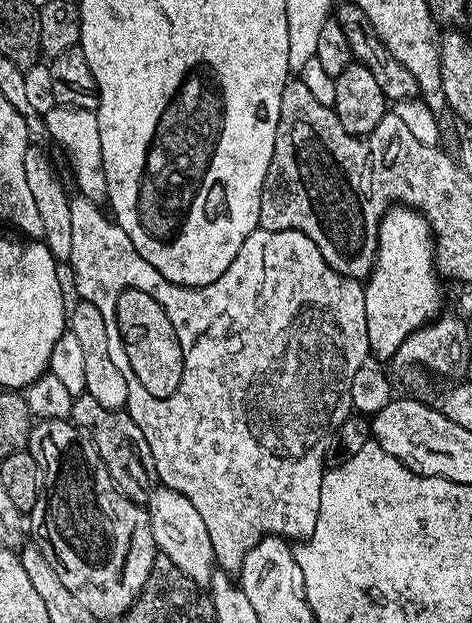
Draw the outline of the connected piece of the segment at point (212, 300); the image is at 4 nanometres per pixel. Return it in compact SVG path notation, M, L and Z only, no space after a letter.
M75 194L71 196L69 219L73 221L73 254L70 267L75 267L75 288L82 299L89 301L97 310L101 310L101 318L105 318L105 330L109 333L109 355L117 365L117 370L129 382L129 398L126 411L141 426L141 434L145 434L145 442L149 442L149 450L153 454L155 475L158 483L164 488L177 490L205 518L205 530L209 530L209 542L213 542L215 563L228 574L238 573L239 567L245 562L245 554L265 536L281 536L288 542L302 542L313 534L313 526L317 526L317 514L321 510L321 482L325 465L323 455L329 446L331 435L352 415L350 387L357 370L368 363L371 347L369 334L365 326L365 294L363 284L358 280L337 274L325 258L321 258L321 250L304 232L281 230L270 232L264 228L256 228L245 242L241 242L241 250L237 250L237 258L229 262L229 268L217 282L204 288L186 288L180 284L169 282L137 254L133 242L129 242L129 234L121 230L114 219L100 205L89 198Z

